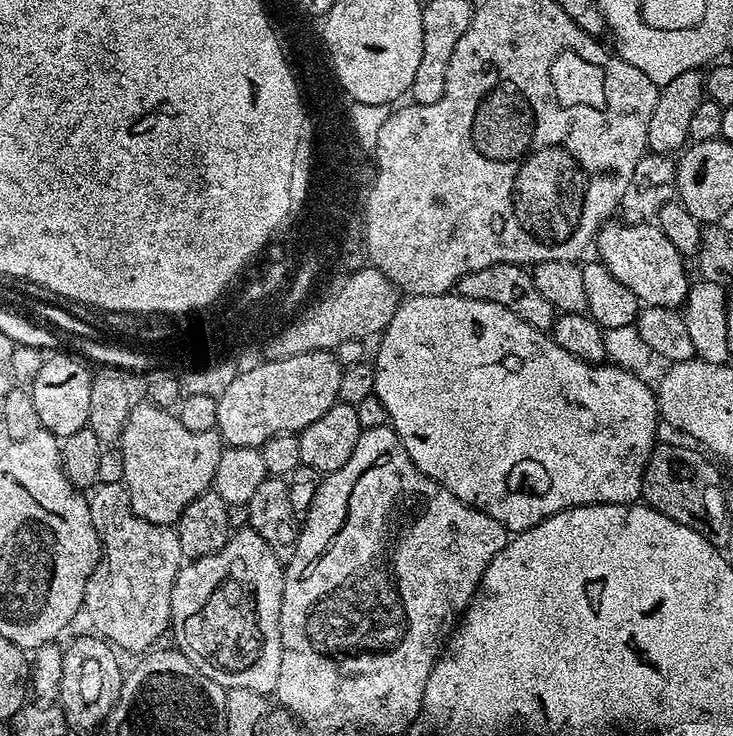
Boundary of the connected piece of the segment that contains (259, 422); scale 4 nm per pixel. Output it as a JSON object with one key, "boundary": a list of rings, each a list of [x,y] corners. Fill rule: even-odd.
{"boundary":[[[331,351],[300,353],[297,357],[282,358],[254,366],[245,373],[238,372],[234,382],[217,399],[216,428],[221,441],[234,448],[259,448],[272,436],[299,434],[310,422],[318,422],[326,410],[333,408],[340,399],[339,383],[342,382],[340,363]]]}

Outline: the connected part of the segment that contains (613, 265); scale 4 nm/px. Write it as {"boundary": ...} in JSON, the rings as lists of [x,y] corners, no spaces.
{"boundary":[[[616,223],[605,224],[595,238],[594,252],[600,255],[597,256],[599,263],[604,264],[606,270],[610,270],[610,274],[614,274],[614,278],[618,278],[618,282],[622,282],[622,286],[626,286],[626,290],[634,293],[640,299],[641,305],[649,308],[679,309],[684,304],[690,287],[688,272],[684,269],[685,257],[680,255],[680,252],[674,246],[674,242],[670,242],[670,238],[666,238],[666,234],[662,234],[662,230],[655,223]]]}

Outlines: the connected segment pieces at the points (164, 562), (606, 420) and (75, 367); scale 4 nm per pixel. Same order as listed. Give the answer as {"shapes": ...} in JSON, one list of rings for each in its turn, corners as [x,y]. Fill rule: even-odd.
{"shapes":[[[[97,483],[91,489],[88,505],[94,530],[98,530],[100,539],[100,565],[86,582],[83,615],[85,617],[88,615],[88,620],[92,623],[91,631],[117,649],[125,648],[128,652],[136,652],[135,654],[147,653],[157,643],[155,640],[163,632],[169,631],[172,623],[170,598],[174,590],[174,582],[185,563],[182,542],[178,542],[175,527],[146,522],[146,518],[134,514],[128,490],[123,483],[114,485]]],[[[459,294],[446,296],[409,296],[399,305],[394,316],[379,337],[380,349],[374,352],[376,370],[375,397],[380,400],[388,415],[387,423],[398,434],[406,454],[430,478],[434,478],[450,494],[462,498],[470,506],[490,514],[509,533],[525,532],[538,522],[550,518],[567,508],[577,508],[583,504],[603,504],[605,506],[628,506],[641,499],[643,476],[653,449],[658,444],[656,422],[658,423],[657,393],[635,371],[628,371],[611,362],[588,364],[575,360],[558,342],[554,342],[545,329],[530,326],[514,310],[498,306],[498,302],[474,302]]],[[[72,354],[69,355],[49,355],[37,376],[30,383],[30,393],[34,407],[38,412],[40,427],[57,438],[65,438],[70,434],[77,433],[78,430],[87,428],[88,415],[90,414],[92,372],[83,359]]]]}

